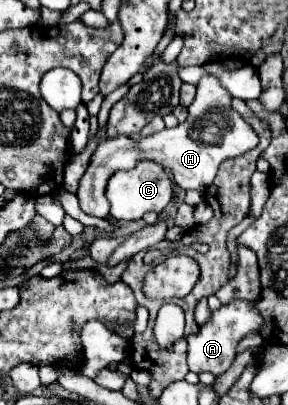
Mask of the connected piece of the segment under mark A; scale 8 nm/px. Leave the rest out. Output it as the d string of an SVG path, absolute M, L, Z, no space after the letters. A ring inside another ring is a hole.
M232 300L224 306L220 306L218 310L214 310L208 318L206 324L200 326L200 330L192 336L188 336L188 368L190 372L212 372L216 376L224 374L234 356L236 356L236 348L238 348L238 342L248 336L248 334L256 334L260 330L260 326L264 324L264 318L260 314L260 310L256 310L254 302L248 302L248 300Z

